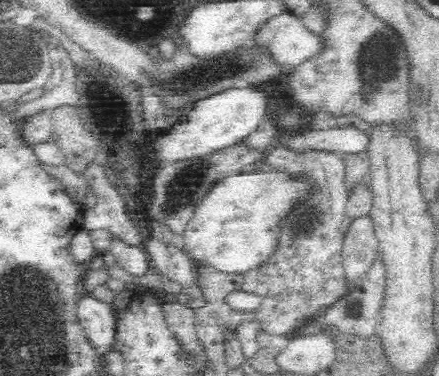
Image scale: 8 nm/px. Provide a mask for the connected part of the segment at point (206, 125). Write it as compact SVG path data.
M248 86L225 89L220 93L196 101L187 117L186 126L172 126L171 129L164 131L163 135L161 132L161 137L154 143L156 160L163 166L178 158L201 156L213 149L231 145L239 139L246 139L265 119L268 99L272 95L265 89L255 89L255 87Z

